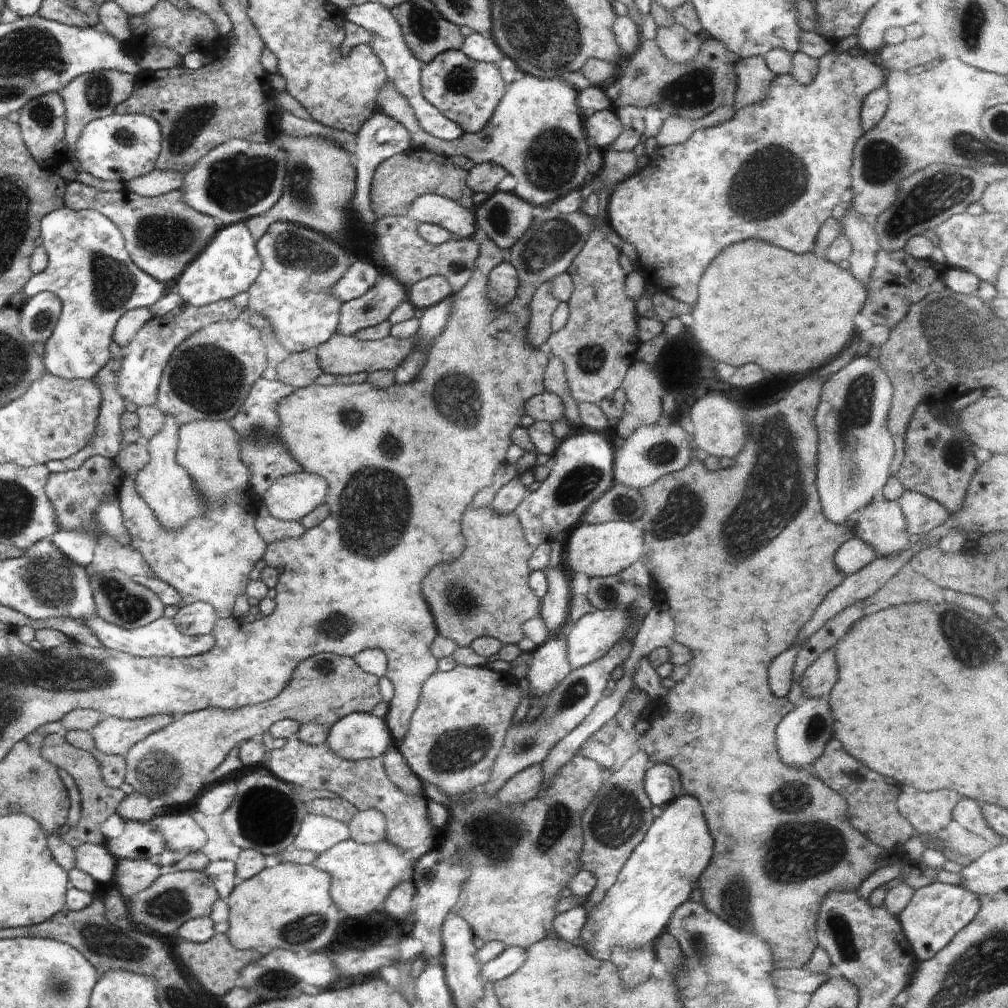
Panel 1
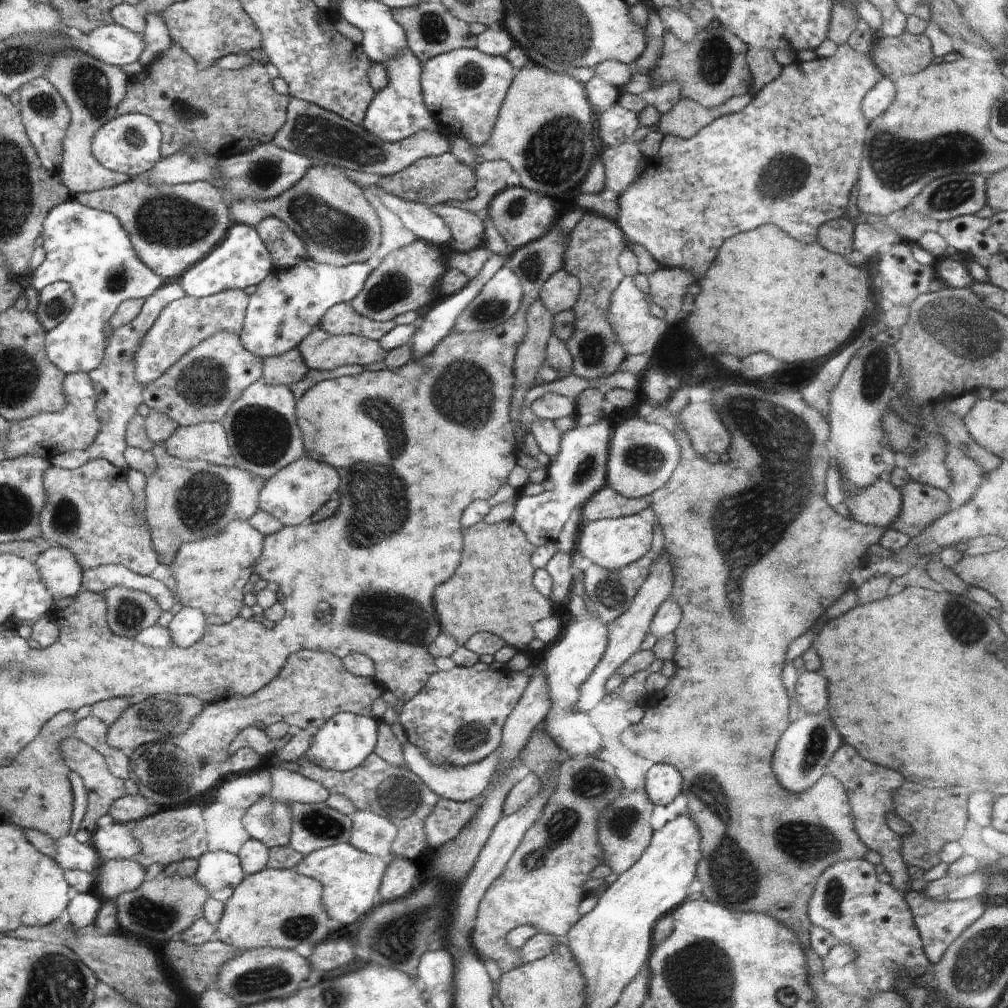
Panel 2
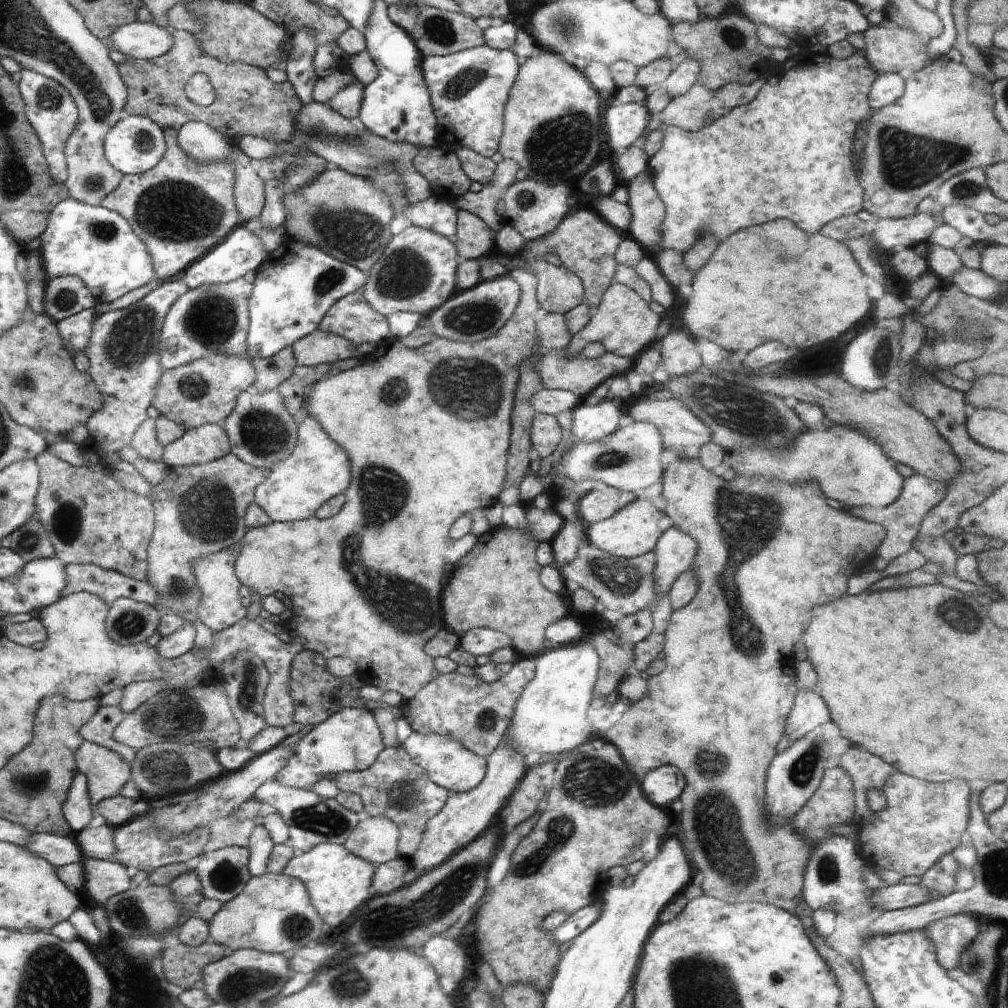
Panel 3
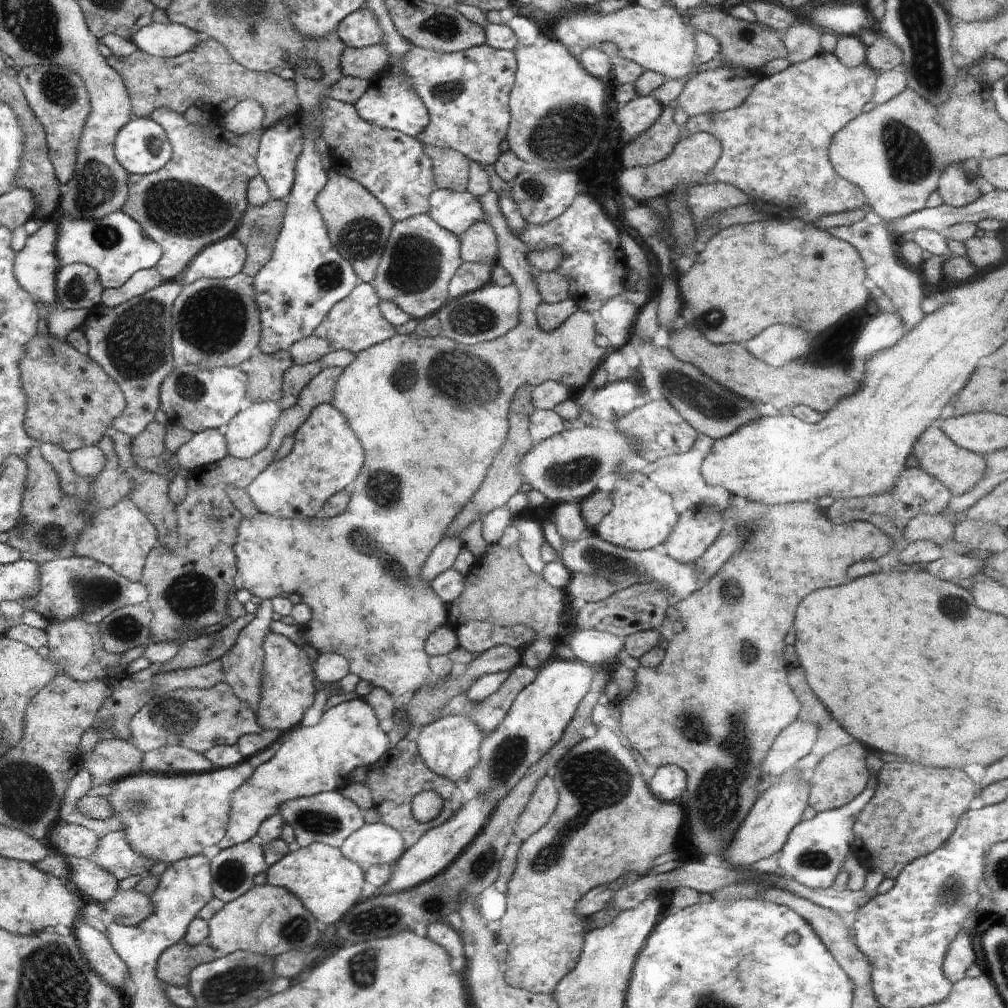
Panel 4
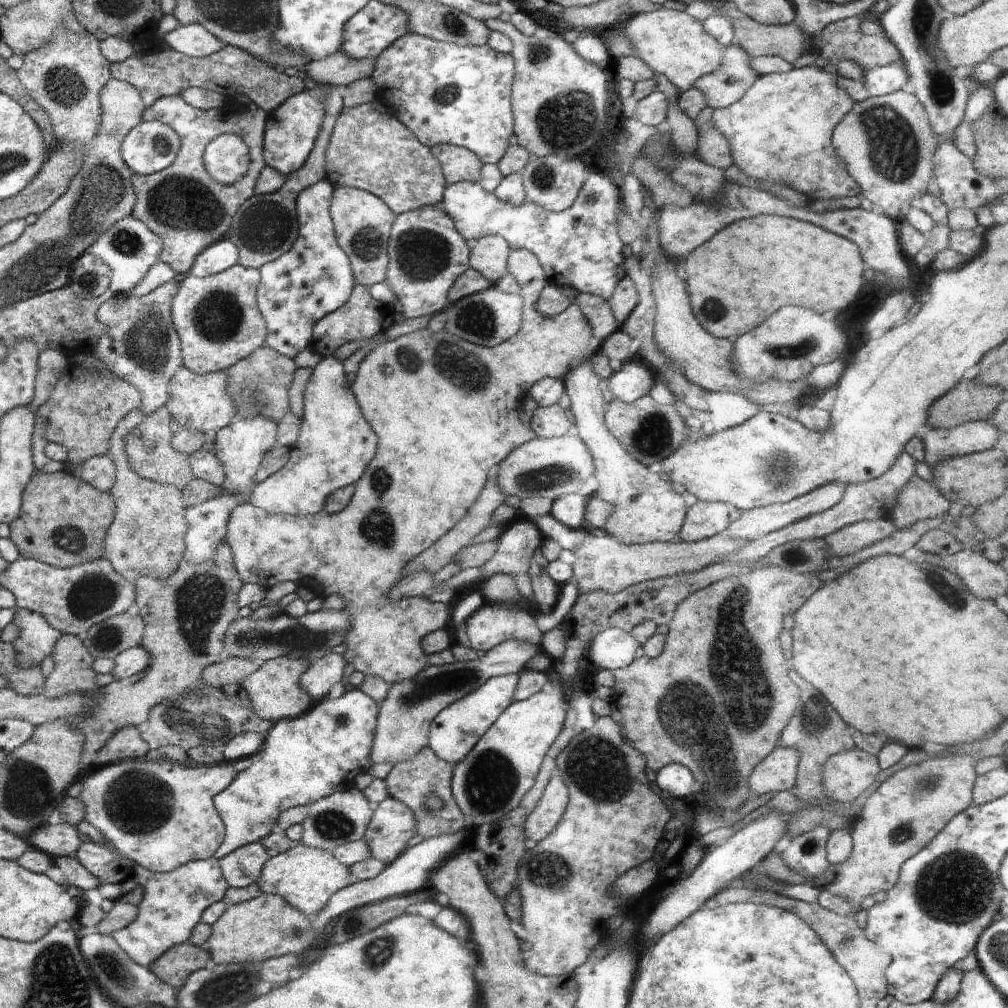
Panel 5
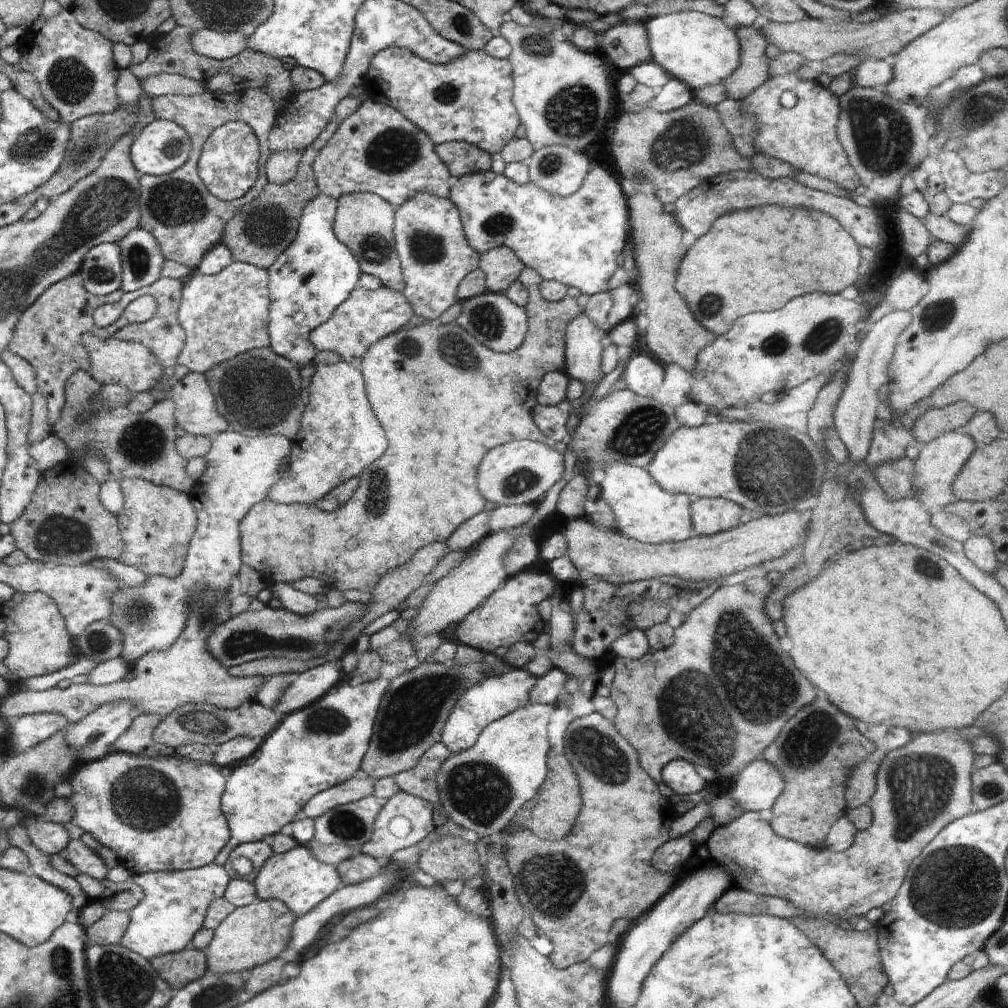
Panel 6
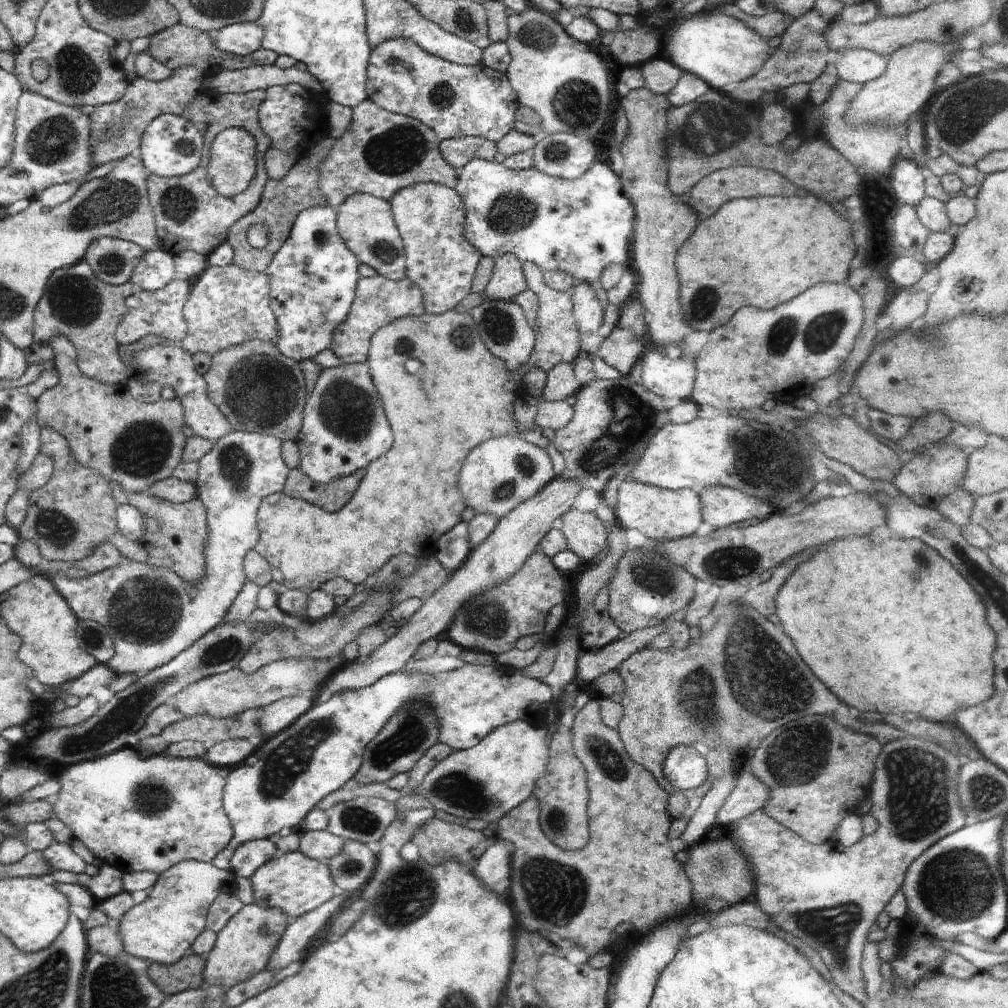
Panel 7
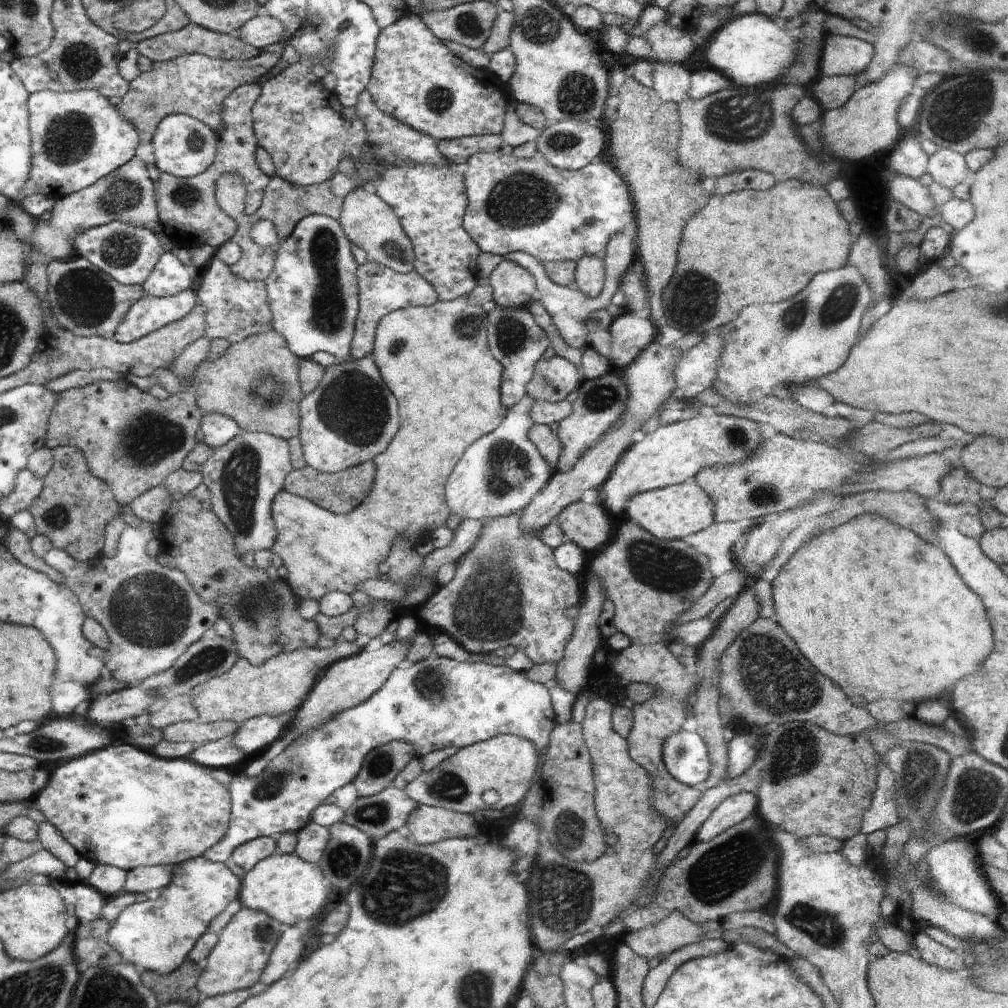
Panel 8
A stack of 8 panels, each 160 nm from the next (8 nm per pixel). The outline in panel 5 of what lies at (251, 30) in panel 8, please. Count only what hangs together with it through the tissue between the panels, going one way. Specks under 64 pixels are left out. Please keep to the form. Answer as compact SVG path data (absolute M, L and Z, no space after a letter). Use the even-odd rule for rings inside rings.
M198 23L180 25L160 40L182 54L198 58L211 57L226 46L207 27Z

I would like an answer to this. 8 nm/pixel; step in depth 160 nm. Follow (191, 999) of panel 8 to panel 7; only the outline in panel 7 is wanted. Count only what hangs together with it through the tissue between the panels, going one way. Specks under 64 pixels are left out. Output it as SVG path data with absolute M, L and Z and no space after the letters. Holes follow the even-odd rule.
M189 951L174 965L161 965L150 962L147 975L167 995L176 995L190 989L199 989L204 984L202 970L207 966L206 956Z

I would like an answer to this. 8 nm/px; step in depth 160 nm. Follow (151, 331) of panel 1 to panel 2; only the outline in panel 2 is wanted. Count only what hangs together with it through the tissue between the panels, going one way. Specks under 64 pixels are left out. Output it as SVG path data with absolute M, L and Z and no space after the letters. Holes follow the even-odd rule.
M226 289L207 297L194 298L185 294L180 302L164 310L164 318L156 322L156 330L146 334L136 354L136 376L144 387L166 373L176 361L216 333L224 331L233 335L241 334L249 296L244 289Z

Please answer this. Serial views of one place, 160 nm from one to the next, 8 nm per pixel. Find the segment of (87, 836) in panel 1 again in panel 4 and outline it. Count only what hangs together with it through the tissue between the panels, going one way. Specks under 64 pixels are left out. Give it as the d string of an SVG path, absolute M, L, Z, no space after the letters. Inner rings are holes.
M104 739L85 756L85 768L92 775L93 784L108 784L119 778L138 773L144 752L132 741Z

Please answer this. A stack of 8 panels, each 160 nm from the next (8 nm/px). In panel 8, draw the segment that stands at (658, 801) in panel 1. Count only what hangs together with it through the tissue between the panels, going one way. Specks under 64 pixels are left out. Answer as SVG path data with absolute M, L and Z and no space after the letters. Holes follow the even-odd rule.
M682 728L663 740L663 761L673 778L689 787L705 781L711 765L704 739Z

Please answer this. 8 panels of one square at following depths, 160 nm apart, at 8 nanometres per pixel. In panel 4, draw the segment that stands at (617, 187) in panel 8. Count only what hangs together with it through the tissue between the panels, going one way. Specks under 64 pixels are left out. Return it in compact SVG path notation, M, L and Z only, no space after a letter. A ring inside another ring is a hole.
M438 188L432 194L428 214L459 239L477 222L486 220L480 201L470 192ZM580 189L572 204L558 217L543 225L526 223L521 231L514 233L530 251L543 251L549 247L563 248L563 261L558 271L572 282L572 298L580 310L596 315L614 297L622 295L627 288L630 266L621 250L618 230L604 214L602 206L584 190Z

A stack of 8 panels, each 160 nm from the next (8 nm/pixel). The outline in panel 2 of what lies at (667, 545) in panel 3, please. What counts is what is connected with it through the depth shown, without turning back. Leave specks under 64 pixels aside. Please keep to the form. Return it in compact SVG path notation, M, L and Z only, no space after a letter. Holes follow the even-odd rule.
M658 556L650 568L648 576L644 579L642 586L634 595L630 606L611 623L608 624L608 638L605 653L598 662L592 674L584 681L580 687L579 699L572 709L577 711L592 710L603 698L604 684L615 673L615 670L624 664L633 654L636 654L650 630L650 625L659 606L672 594L674 588L674 578L672 578L672 562L666 556Z

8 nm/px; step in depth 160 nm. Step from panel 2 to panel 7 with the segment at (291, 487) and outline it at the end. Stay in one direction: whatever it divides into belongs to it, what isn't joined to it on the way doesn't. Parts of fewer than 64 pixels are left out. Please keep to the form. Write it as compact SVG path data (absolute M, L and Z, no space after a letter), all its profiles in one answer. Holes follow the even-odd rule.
M368 363L344 364L337 367L322 368L311 392L303 406L303 421L300 434L295 440L301 463L299 468L314 482L326 484L338 477L345 477L355 470L366 469L378 456L386 454L392 448L392 430L388 418L384 416L384 408L380 396L372 384Z

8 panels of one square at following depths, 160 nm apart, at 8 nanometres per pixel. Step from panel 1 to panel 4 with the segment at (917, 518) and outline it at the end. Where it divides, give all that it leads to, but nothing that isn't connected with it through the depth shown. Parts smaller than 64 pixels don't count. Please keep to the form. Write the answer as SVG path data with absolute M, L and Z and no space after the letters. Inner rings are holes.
M906 467L900 476L896 479L896 484L884 494L875 494L874 496L867 496L864 498L850 498L850 500L836 500L826 512L824 516L828 516L828 522L832 524L844 524L844 522L850 522L850 520L866 520L877 526L880 530L883 530L892 540L897 548L897 544L903 540L903 532L906 523L912 517L915 517L920 511L935 515L944 512L947 508L948 502L950 502L951 492L939 481L937 478L930 476L927 472L924 472L920 467Z

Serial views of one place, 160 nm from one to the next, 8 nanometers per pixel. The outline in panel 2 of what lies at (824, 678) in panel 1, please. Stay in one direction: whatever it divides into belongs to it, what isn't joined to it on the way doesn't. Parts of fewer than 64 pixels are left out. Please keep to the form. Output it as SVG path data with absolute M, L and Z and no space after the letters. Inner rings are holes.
M804 672L798 678L798 684L794 688L798 704L804 708L804 714L818 714L826 706L826 682L820 672Z

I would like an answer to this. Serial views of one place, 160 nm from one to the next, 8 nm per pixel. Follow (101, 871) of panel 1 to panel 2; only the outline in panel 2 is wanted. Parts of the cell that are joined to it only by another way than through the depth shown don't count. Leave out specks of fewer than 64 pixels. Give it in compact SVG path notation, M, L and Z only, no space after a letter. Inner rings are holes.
M70 833L55 840L56 852L54 859L64 871L80 869L96 875L102 862L95 848L89 844L81 843Z

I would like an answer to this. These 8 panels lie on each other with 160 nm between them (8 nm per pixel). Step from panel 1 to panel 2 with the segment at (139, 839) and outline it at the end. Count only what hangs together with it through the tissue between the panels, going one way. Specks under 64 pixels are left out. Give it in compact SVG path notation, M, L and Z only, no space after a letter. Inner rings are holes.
M136 822L116 823L108 829L96 830L92 837L92 847L99 854L102 861L124 860L139 857L140 845L131 830Z

